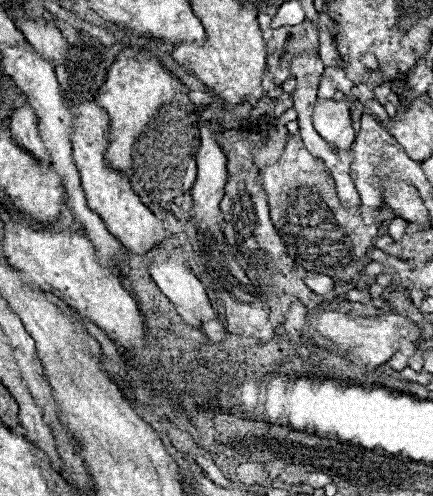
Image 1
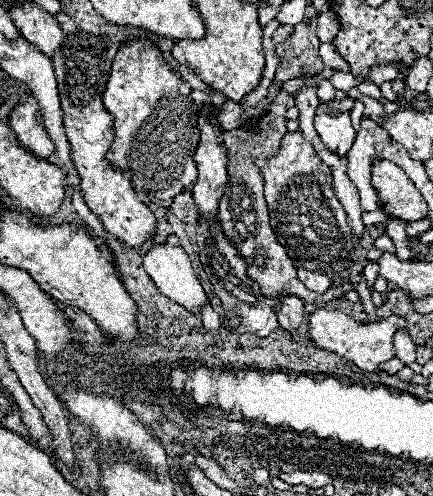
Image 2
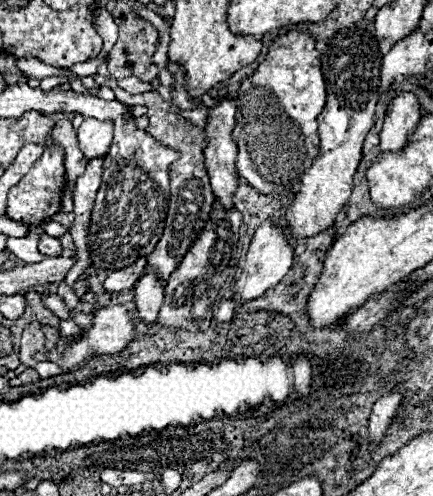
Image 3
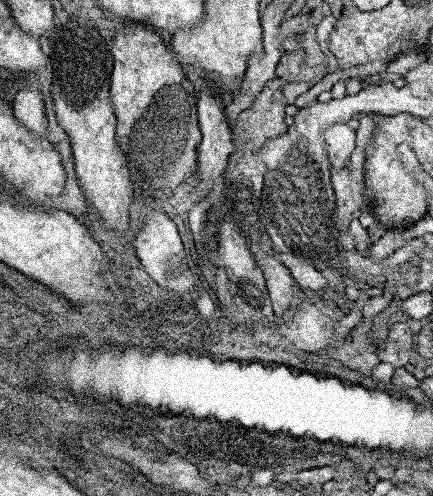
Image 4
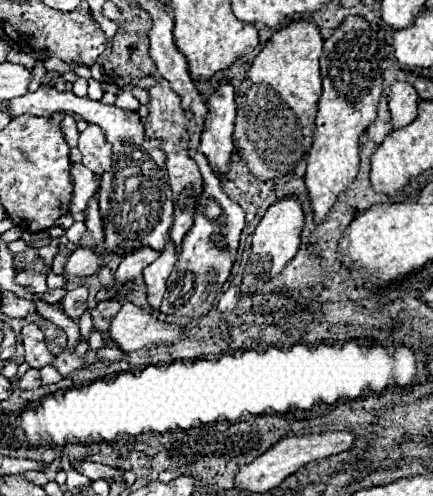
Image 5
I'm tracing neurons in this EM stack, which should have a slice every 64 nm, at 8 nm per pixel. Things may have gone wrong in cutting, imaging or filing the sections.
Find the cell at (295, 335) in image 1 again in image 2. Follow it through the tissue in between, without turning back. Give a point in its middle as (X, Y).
(289, 311)

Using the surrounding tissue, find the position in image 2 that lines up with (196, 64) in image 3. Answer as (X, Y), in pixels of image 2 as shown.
(236, 64)

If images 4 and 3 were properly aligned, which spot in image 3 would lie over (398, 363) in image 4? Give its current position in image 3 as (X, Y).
(34, 363)

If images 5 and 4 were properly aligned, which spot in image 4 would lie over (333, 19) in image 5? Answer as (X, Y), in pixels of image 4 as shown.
(99, 19)

